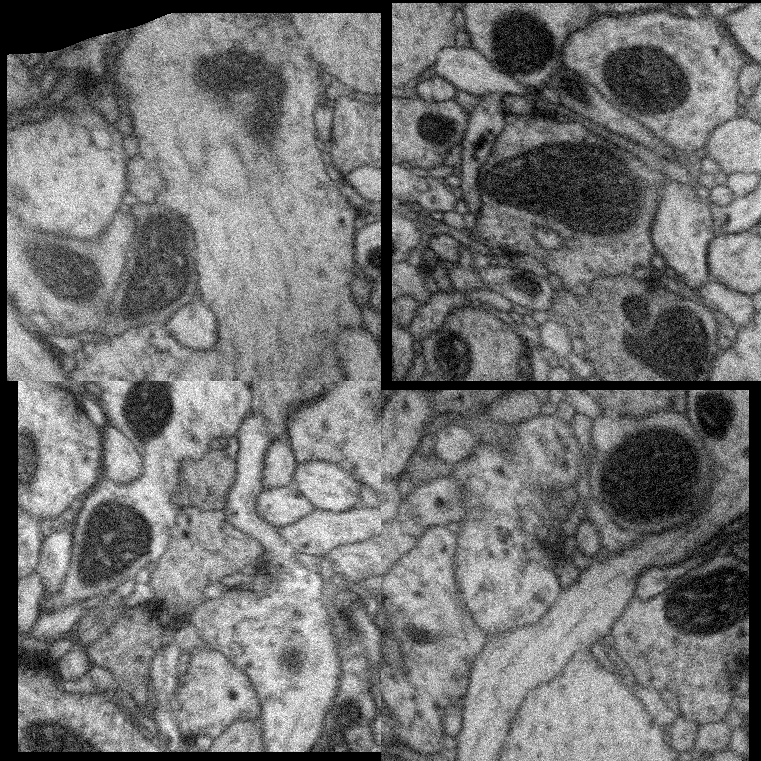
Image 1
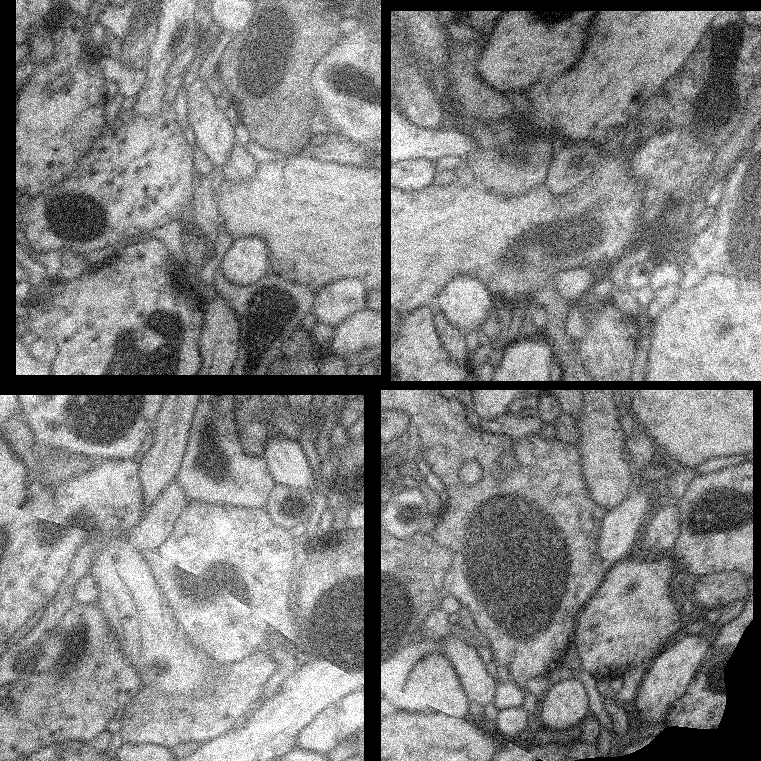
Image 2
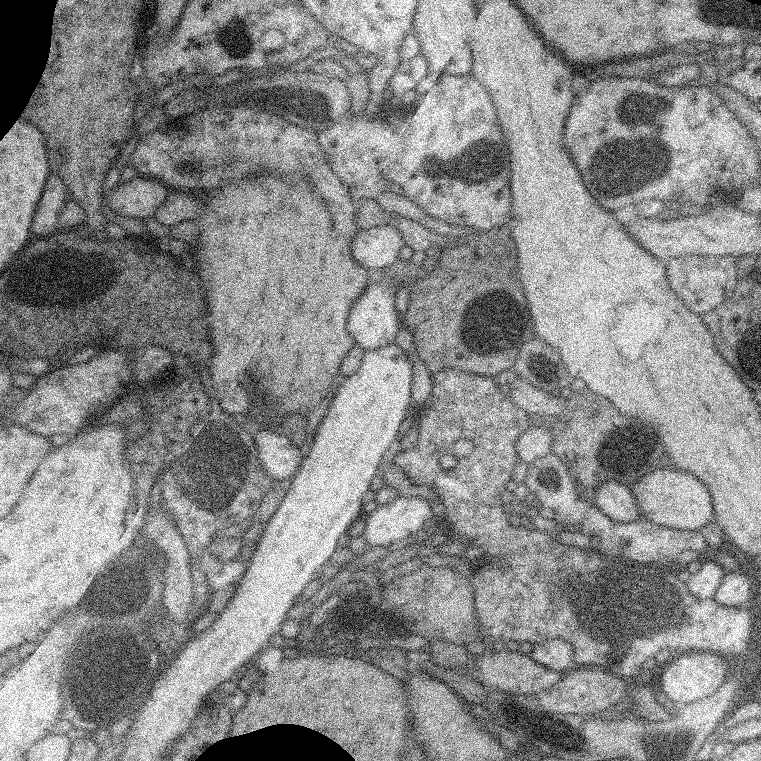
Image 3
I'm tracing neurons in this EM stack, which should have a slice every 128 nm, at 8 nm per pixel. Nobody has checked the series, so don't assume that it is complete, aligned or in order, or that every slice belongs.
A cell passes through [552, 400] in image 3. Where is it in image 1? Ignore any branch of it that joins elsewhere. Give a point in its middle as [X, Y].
[452, 444]

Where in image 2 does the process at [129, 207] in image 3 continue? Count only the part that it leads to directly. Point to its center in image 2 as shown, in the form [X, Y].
[215, 136]

